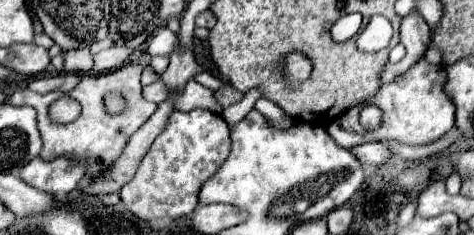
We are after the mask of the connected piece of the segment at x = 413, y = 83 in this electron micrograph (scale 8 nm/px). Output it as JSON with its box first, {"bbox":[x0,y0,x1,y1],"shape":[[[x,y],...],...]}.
{"bbox":[327,57,455,149],"shape":[[[421,57],[421,61],[417,61],[409,71],[397,77],[397,81],[383,85],[371,99],[357,103],[357,105],[375,105],[383,111],[381,125],[375,131],[367,131],[359,135],[355,131],[337,127],[337,129],[329,129],[327,133],[333,137],[333,141],[337,141],[337,145],[343,145],[345,149],[369,141],[383,141],[383,139],[395,139],[405,145],[433,143],[455,125],[455,105],[451,97],[445,93],[445,81],[447,81],[445,67],[431,65],[425,57]]]}

